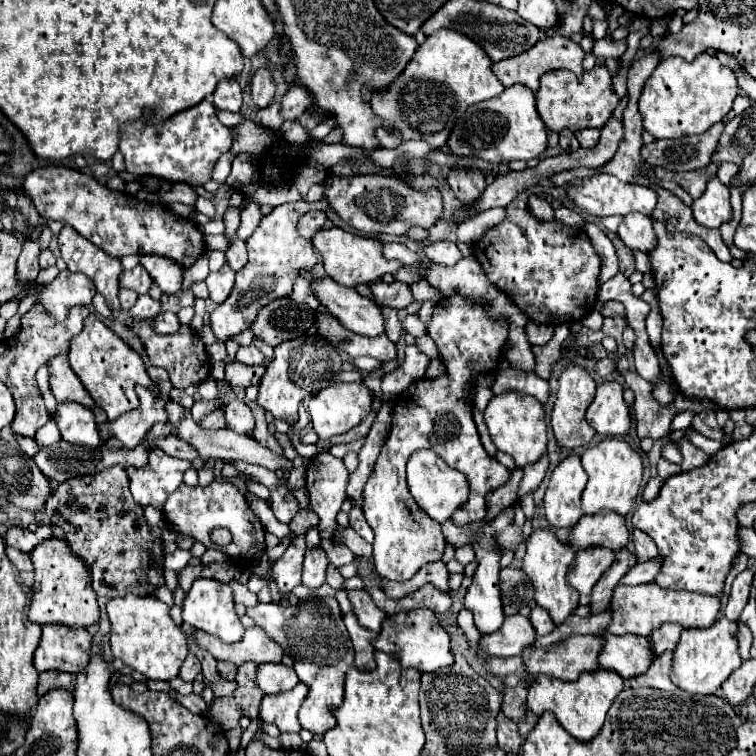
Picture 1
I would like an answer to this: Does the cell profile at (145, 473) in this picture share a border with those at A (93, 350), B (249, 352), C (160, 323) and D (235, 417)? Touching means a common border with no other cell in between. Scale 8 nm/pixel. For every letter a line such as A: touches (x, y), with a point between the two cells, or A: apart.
A: apart
B: apart
C: apart
D: apart

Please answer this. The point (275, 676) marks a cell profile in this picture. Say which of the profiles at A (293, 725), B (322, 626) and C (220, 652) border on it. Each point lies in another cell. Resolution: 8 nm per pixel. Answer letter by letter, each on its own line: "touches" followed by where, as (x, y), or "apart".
A: touches (283, 691)
B: touches (295, 673)
C: touches (270, 662)

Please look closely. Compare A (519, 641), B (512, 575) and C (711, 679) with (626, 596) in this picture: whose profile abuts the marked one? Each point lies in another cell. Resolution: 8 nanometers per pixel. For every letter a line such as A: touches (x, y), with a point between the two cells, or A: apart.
A: apart
B: apart
C: touches (701, 627)

